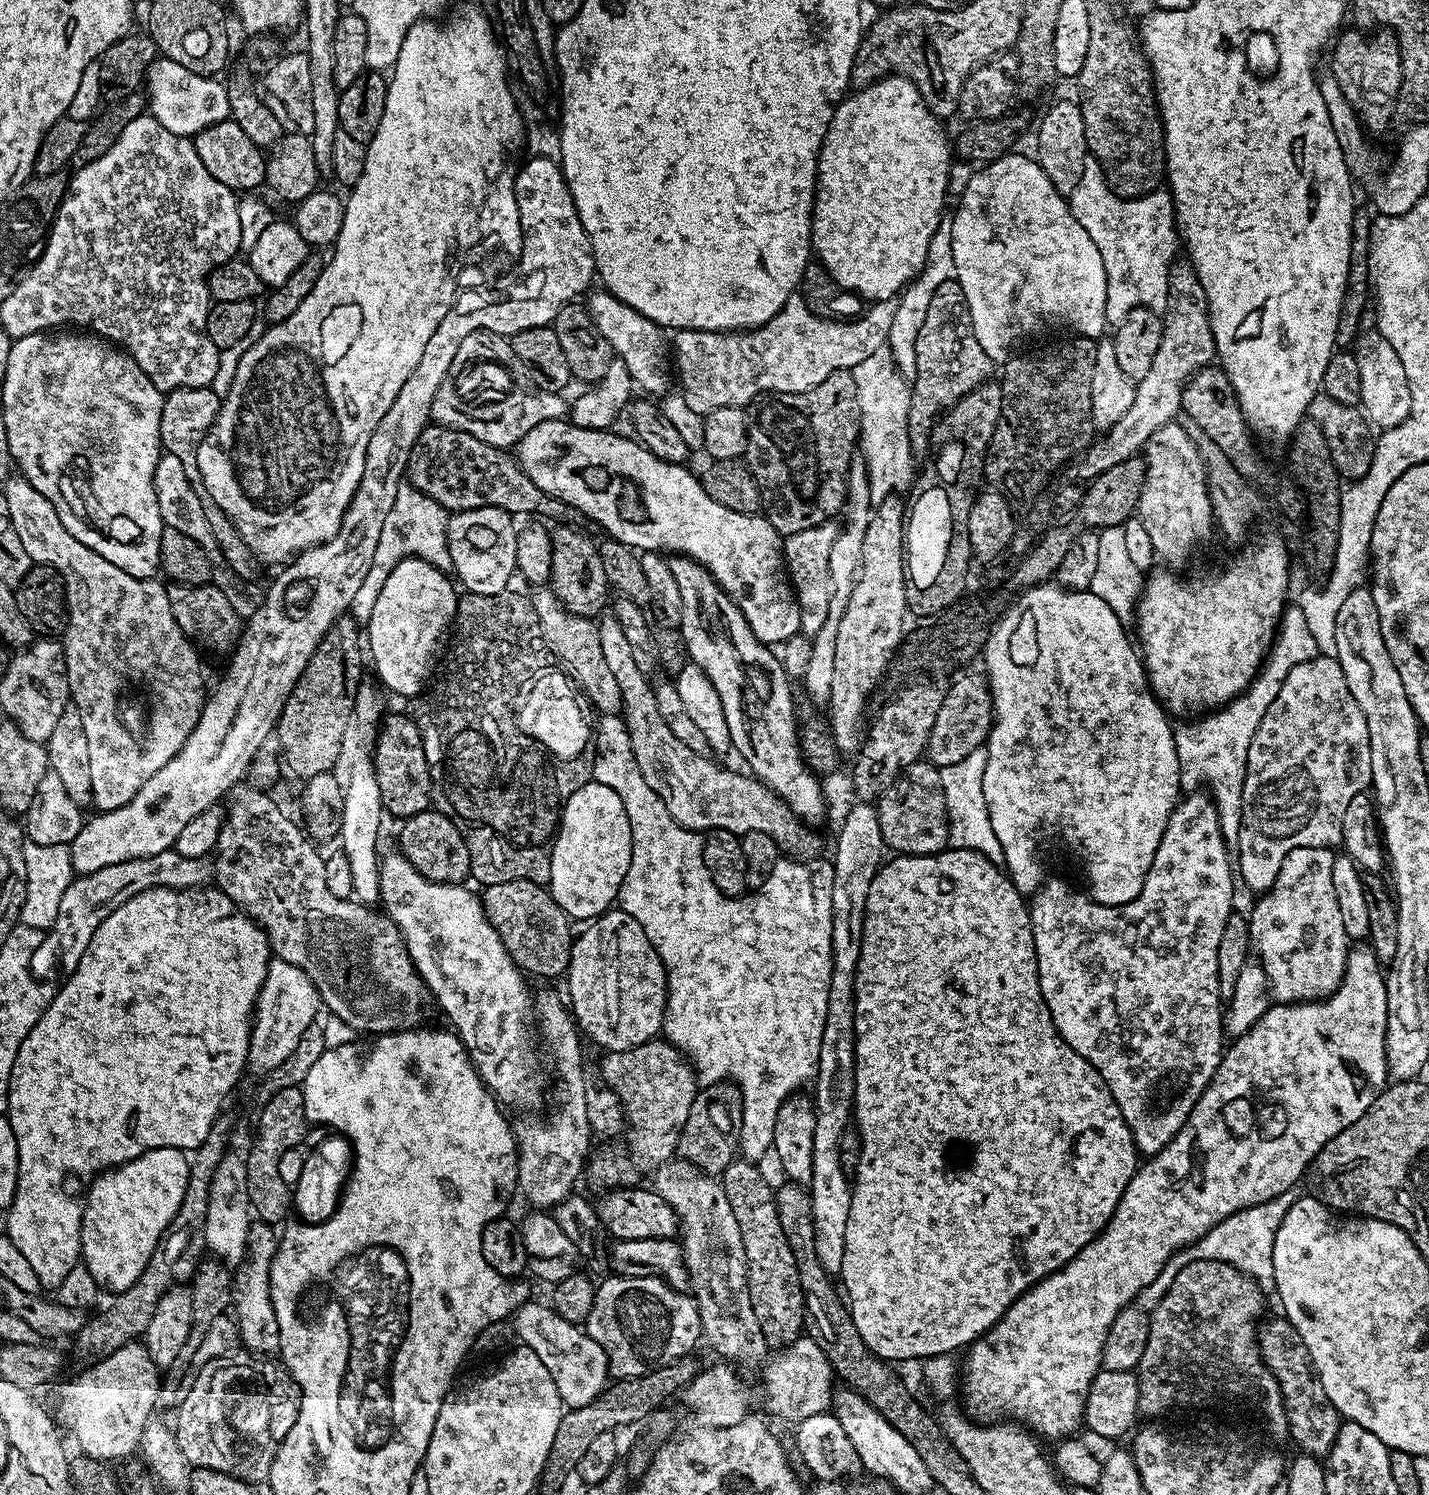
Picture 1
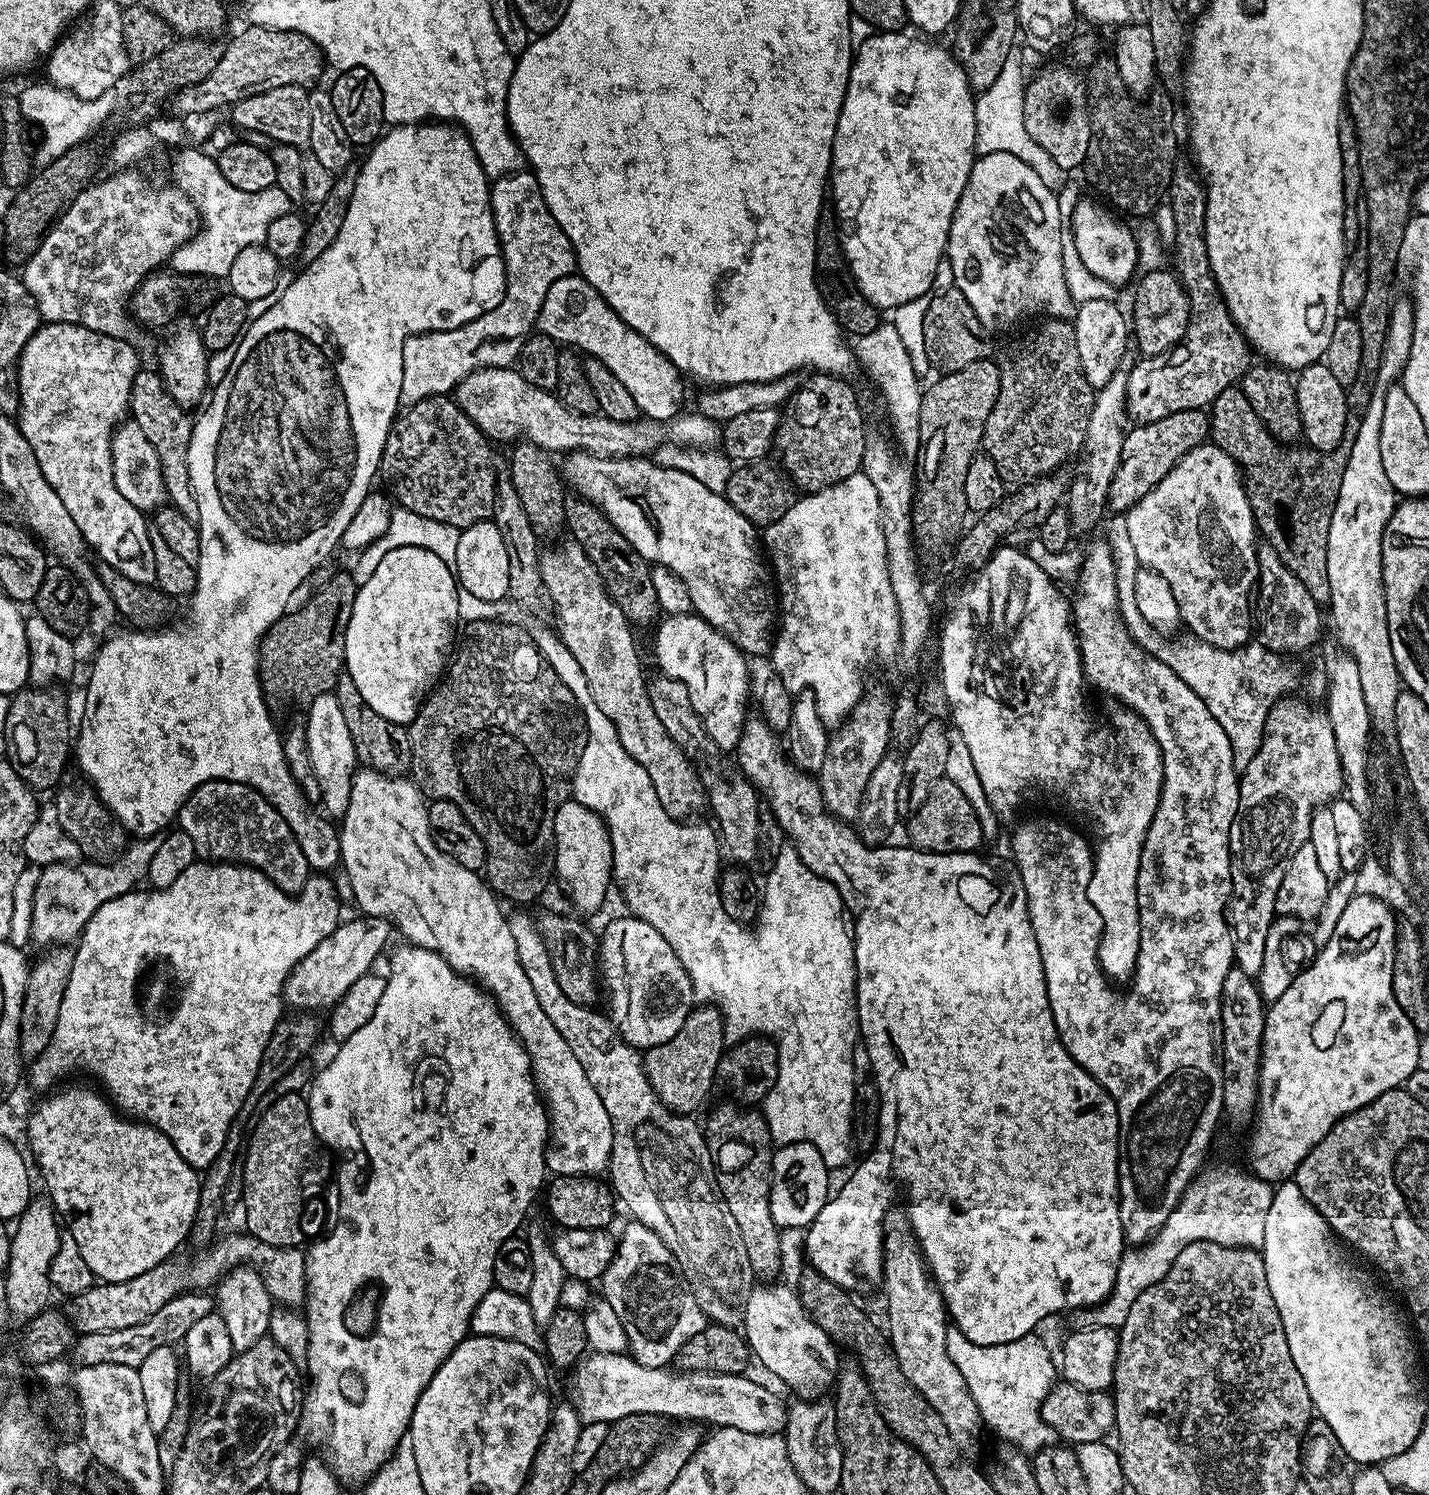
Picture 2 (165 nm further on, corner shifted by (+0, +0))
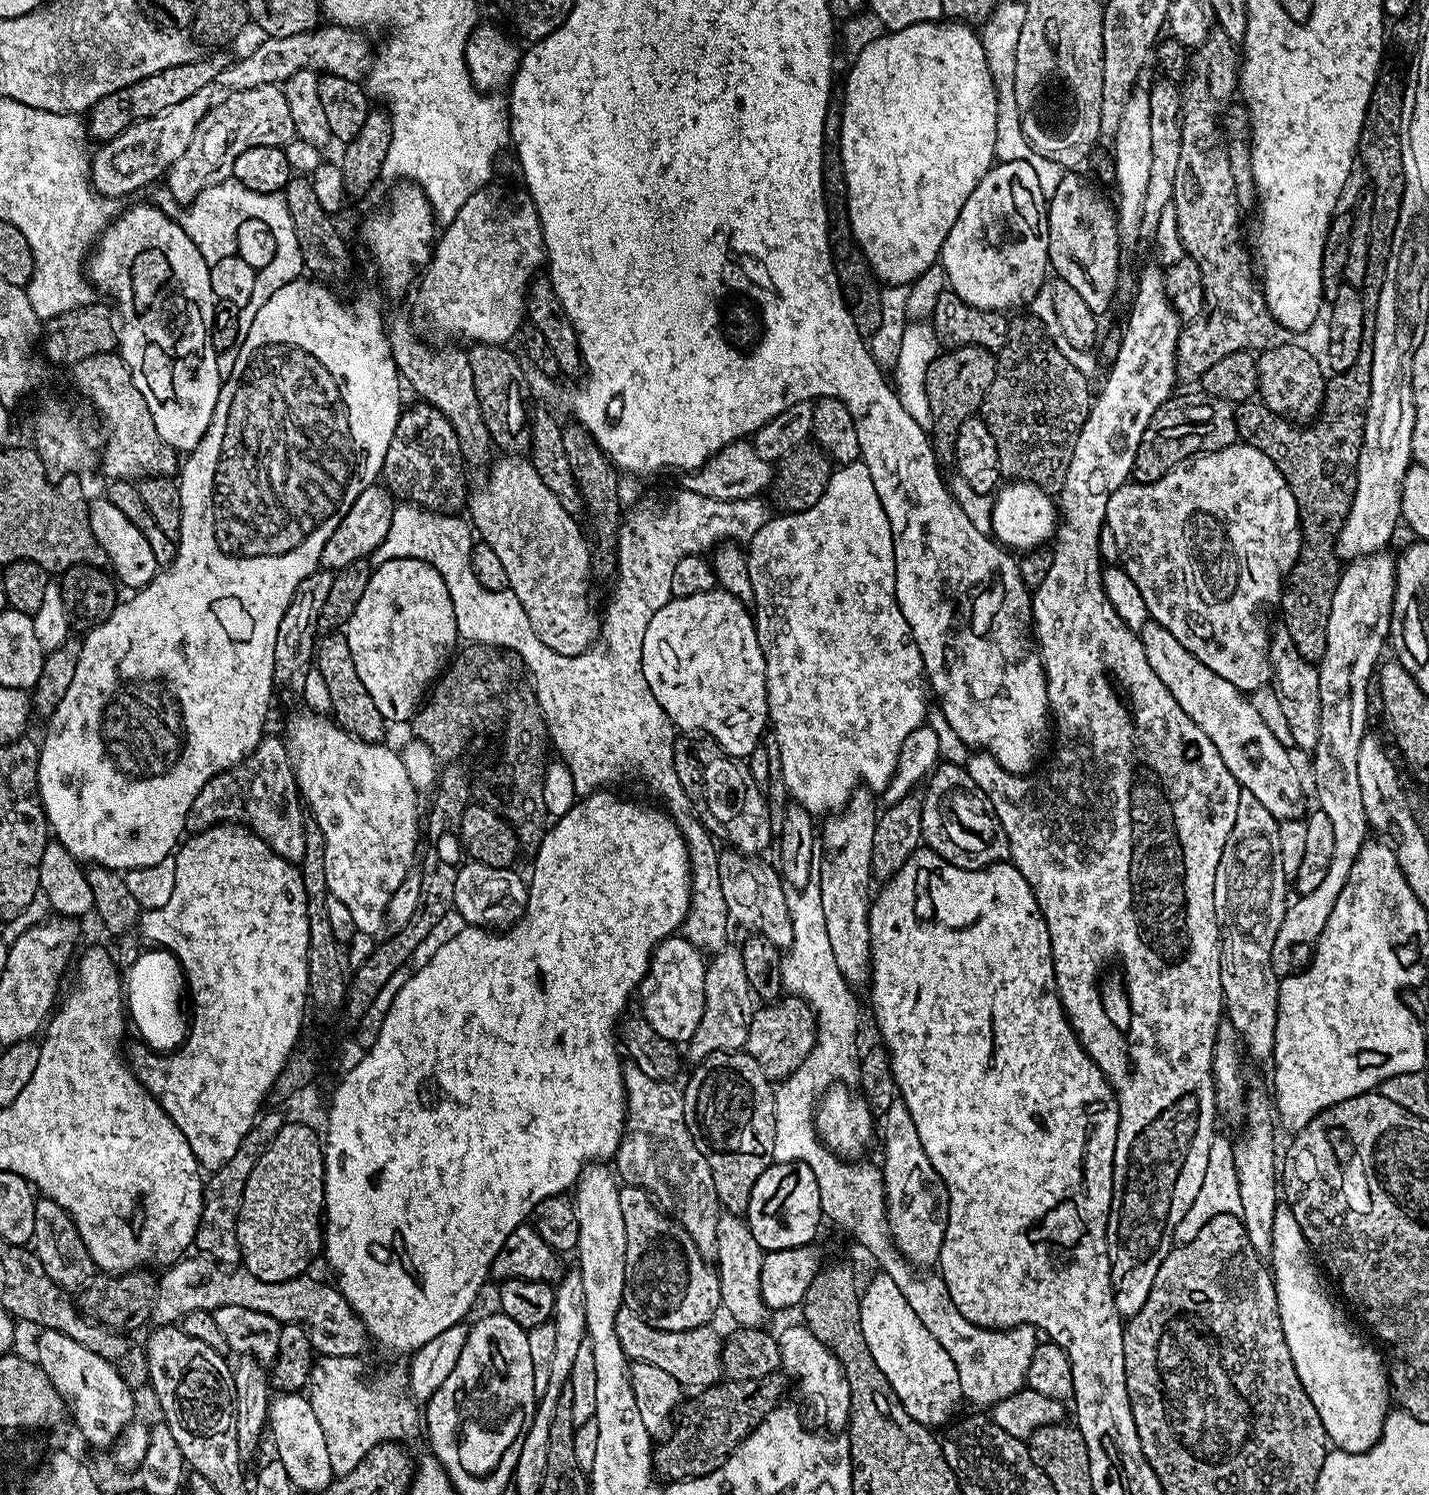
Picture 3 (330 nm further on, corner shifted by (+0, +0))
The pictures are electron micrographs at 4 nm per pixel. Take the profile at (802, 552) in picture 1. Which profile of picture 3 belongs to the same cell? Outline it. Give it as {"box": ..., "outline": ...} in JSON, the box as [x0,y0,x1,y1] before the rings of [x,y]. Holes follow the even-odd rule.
{"box":[746,459,930,818],"outline":[[[863,459],[839,465],[833,471],[822,498],[818,498],[814,506],[801,512],[773,515],[762,526],[762,530],[758,530],[758,534],[754,534],[746,544],[748,577],[752,587],[752,600],[754,605],[756,604],[756,608],[754,607],[756,633],[758,642],[762,646],[762,654],[766,658],[766,694],[768,695],[770,732],[776,735],[776,748],[780,751],[778,772],[784,775],[784,784],[792,794],[791,799],[816,818],[827,817],[833,810],[847,804],[853,792],[861,785],[873,793],[883,793],[885,786],[896,772],[902,742],[906,742],[906,734],[910,734],[910,730],[914,730],[919,724],[925,723],[930,711],[930,705],[928,705],[930,688],[924,675],[922,654],[914,642],[914,634],[906,618],[902,618],[902,610],[896,601],[898,570],[894,566],[892,527],[886,510],[882,510],[880,501],[882,492],[878,487],[877,477],[875,480],[872,475],[874,475],[873,469],[867,468]]]}

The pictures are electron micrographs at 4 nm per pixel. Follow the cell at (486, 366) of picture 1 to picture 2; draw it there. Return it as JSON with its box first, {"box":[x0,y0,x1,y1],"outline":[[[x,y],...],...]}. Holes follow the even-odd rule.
{"box":[454,367,722,456],"outline":[[[515,367],[507,368],[477,368],[454,389],[456,404],[465,412],[480,431],[487,436],[489,441],[512,440],[519,441],[523,438],[527,443],[537,444],[549,454],[567,454],[570,452],[593,452],[595,456],[644,456],[665,445],[680,445],[685,450],[701,449],[712,450],[721,443],[722,428],[719,423],[708,417],[701,416],[692,410],[689,416],[680,414],[676,419],[666,422],[637,418],[630,422],[614,422],[602,415],[583,416],[570,410],[560,400],[559,395],[543,388],[530,386],[521,378]]]}

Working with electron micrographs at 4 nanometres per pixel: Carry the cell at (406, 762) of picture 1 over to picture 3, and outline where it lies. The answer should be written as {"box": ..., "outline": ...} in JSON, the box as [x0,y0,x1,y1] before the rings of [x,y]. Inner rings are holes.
{"box":[314,630,386,744],"outline":[[[333,630],[323,633],[314,657],[314,666],[326,681],[330,694],[331,715],[335,723],[352,736],[362,738],[371,744],[383,741],[386,721],[374,706],[374,698],[366,694],[366,686],[362,686],[362,678],[358,678],[358,666],[354,662],[354,654],[350,654],[348,637],[343,631]]]}

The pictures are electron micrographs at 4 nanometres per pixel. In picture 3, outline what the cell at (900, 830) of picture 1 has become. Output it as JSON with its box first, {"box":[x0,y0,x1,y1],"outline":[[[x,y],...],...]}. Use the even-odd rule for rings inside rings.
{"box":[922,762,1010,870],"outline":[[[947,762],[937,763],[927,777],[928,789],[922,792],[922,840],[946,862],[966,870],[989,868],[992,864],[1007,861],[1010,846],[1002,822],[994,814],[983,795],[974,793],[974,785],[967,767]]]}

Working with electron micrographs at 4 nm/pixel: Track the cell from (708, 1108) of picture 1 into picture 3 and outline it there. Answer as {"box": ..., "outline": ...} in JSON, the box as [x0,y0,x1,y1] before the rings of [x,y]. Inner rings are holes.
{"box":[743,994,815,1082],"outline":[[[788,994],[775,1002],[765,1003],[753,1011],[750,1022],[748,1023],[748,1033],[746,1034],[743,1051],[748,1052],[750,1058],[754,1058],[754,1062],[758,1062],[758,1066],[762,1066],[762,1070],[768,1075],[769,1080],[773,1082],[783,1082],[806,1060],[810,1054],[810,1050],[814,1050],[815,1041],[815,1012],[813,1012],[810,1005],[807,1004],[801,996]]]}

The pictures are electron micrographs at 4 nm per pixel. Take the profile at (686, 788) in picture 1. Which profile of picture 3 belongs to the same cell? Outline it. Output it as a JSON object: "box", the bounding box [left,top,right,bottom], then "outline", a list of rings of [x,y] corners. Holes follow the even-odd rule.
{"box":[466,454,602,656],"outline":[[[504,454],[501,455],[499,458],[501,459],[500,461],[498,461],[499,459],[497,459],[495,463],[493,463],[491,467],[487,469],[486,475],[488,475],[488,481],[486,481],[485,484],[482,485],[476,493],[474,493],[473,491],[471,495],[467,497],[466,512],[467,515],[468,513],[472,515],[472,518],[470,517],[471,527],[474,529],[475,535],[479,537],[483,544],[485,544],[486,546],[490,546],[490,550],[494,550],[494,554],[498,554],[498,562],[502,562],[502,570],[506,570],[507,587],[518,598],[518,602],[522,602],[522,610],[526,610],[526,614],[530,618],[530,626],[534,630],[534,634],[538,634],[538,638],[542,638],[542,642],[546,642],[546,646],[550,646],[550,650],[554,650],[555,652],[557,652],[558,654],[562,654],[563,656],[577,656],[578,654],[587,652],[589,648],[593,647],[593,645],[597,643],[598,637],[601,635],[602,632],[601,617],[599,615],[596,617],[596,612],[594,609],[592,609],[591,602],[588,601],[588,579],[593,579],[594,576],[594,573],[592,571],[592,557],[594,554],[593,549],[590,547],[589,541],[586,539],[586,536],[586,541],[584,541],[584,536],[582,533],[580,533],[579,526],[576,525],[577,517],[571,512],[567,512],[567,510],[565,510],[565,508],[562,506],[562,502],[558,502],[558,498],[554,498],[554,490],[550,490],[548,487],[546,487],[546,482],[542,482],[542,478],[538,478],[538,470],[534,470],[531,459],[525,458],[523,455],[520,454]]]}

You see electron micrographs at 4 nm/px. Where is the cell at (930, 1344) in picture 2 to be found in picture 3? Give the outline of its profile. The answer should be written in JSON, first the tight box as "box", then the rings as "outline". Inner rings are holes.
{"box":[882,1098,948,1266],"outline":[[[897,1098],[892,1101],[890,1108],[886,1110],[882,1117],[882,1123],[884,1123],[884,1164],[882,1163],[884,1174],[884,1209],[886,1210],[888,1229],[892,1235],[892,1241],[896,1243],[896,1249],[909,1264],[913,1266],[920,1266],[919,1264],[935,1265],[940,1259],[942,1242],[946,1238],[946,1226],[948,1225],[948,1187],[942,1182],[938,1170],[934,1170],[930,1158],[926,1158],[926,1150],[922,1150],[922,1138],[918,1138],[918,1126],[914,1126],[914,1118],[910,1118],[910,1110],[906,1110],[906,1102],[904,1100]]]}

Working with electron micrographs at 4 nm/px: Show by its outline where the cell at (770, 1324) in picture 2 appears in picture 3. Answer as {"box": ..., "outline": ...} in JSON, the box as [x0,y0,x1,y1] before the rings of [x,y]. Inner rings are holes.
{"box":[715,1212,766,1326],"outline":[[[724,1212],[718,1218],[715,1263],[720,1277],[720,1302],[723,1311],[728,1311],[740,1326],[760,1326],[765,1322],[766,1309],[760,1293],[760,1275],[766,1253],[754,1242],[744,1216]]]}

